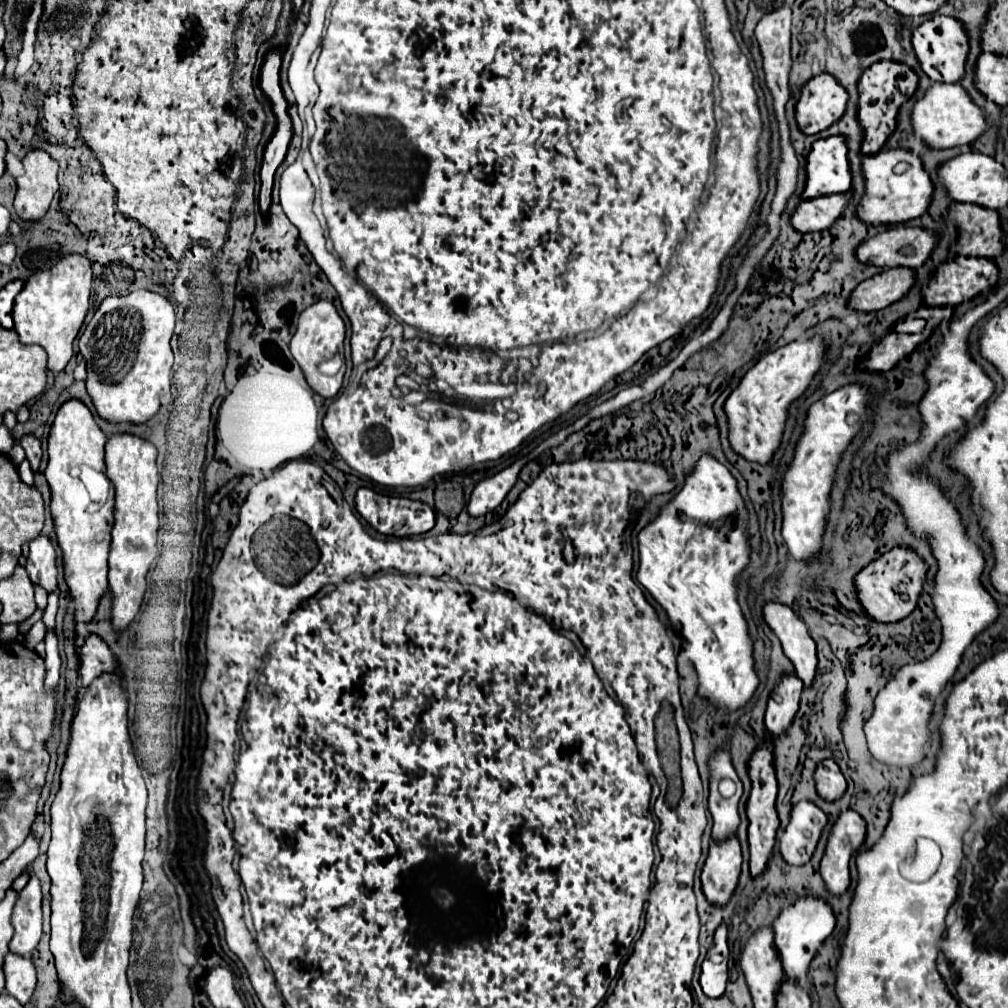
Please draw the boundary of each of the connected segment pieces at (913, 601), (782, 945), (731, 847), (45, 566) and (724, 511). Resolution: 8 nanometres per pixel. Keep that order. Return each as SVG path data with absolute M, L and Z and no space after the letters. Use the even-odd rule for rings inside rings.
M895 548L873 560L869 566L865 566L855 576L853 584L857 600L865 610L865 614L875 622L889 624L889 622L899 622L913 612L923 588L923 578L925 578L923 560L913 550Z
M799 898L799 902L793 902L793 906L783 910L779 918L775 918L773 928L775 928L775 946L781 954L785 974L797 982L803 982L809 962L835 928L835 914L827 904L827 900L823 898Z
M733 834L723 842L711 840L709 854L701 872L703 892L711 904L725 906L731 898L741 872L741 848L739 838Z
M39 536L35 542L29 542L25 570L29 580L39 584L47 594L57 588L57 552L49 538Z
M703 456L695 472L685 478L681 492L661 510L661 514L639 532L640 564L637 580L653 594L667 610L675 630L683 636L685 654L699 674L699 694L723 712L733 712L747 704L757 690L757 674L753 668L753 642L747 634L747 624L737 604L737 574L749 562L747 544L748 512L737 492L737 482L729 470L711 456Z

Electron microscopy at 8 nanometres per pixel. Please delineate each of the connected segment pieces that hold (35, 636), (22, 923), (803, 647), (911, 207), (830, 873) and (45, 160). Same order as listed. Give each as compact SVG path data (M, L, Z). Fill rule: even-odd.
M42 620L37 621L31 627L29 632L27 633L24 641L24 645L30 649L34 650L36 645L44 640L46 634L45 625Z
M29 874L27 886L19 892L11 924L15 934L9 942L9 950L19 956L29 956L41 940L41 884L35 874Z
M781 602L765 604L763 618L773 634L781 640L785 656L795 666L795 674L803 680L805 686L809 686L817 668L817 652L805 622Z
M889 150L889 152L877 152L871 156L865 156L861 160L861 170L865 176L865 194L857 208L857 218L861 222L867 222L867 226L893 226L901 224L913 218L919 218L933 196L933 184L921 164L921 158L917 158L909 150ZM897 164L907 164L909 168L903 174L895 174L893 168Z
M851 808L839 814L831 828L825 856L821 860L821 876L833 894L843 894L849 888L849 858L865 840L865 820Z
M31 150L23 158L25 174L17 178L15 212L23 222L39 222L57 192L57 162L43 150Z

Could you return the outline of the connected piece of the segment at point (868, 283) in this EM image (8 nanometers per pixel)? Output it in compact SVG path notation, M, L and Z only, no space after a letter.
M889 268L863 280L851 294L847 306L859 312L875 312L901 300L913 286L915 274L909 268Z

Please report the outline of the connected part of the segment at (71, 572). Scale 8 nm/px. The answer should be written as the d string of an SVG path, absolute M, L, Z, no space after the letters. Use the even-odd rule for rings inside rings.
M69 400L69 402L65 402L59 408L59 412L57 412L57 416L53 420L51 432L49 432L49 440L47 440L49 462L47 462L44 475L47 478L47 482L49 482L49 488L51 488L51 504L49 504L49 508L51 508L51 514L53 514L55 536L57 536L59 548L61 548L61 556L63 556L63 576L65 576L65 582L69 586L69 596L71 596L73 606L75 606L75 614L73 614L75 626L77 624L87 624L87 622L93 620L93 616L97 612L97 606L99 606L99 600L109 588L109 584L107 584L107 558L109 558L111 526L113 526L113 504L115 502L113 502L113 494L111 494L111 496L105 496L103 504L97 504L93 500L93 496L87 494L87 488L85 488L83 480L77 480L77 478L71 476L71 470L75 466L89 466L89 468L93 468L97 472L103 472L105 470L105 460L103 460L105 440L107 438L97 428L93 414L79 400Z

